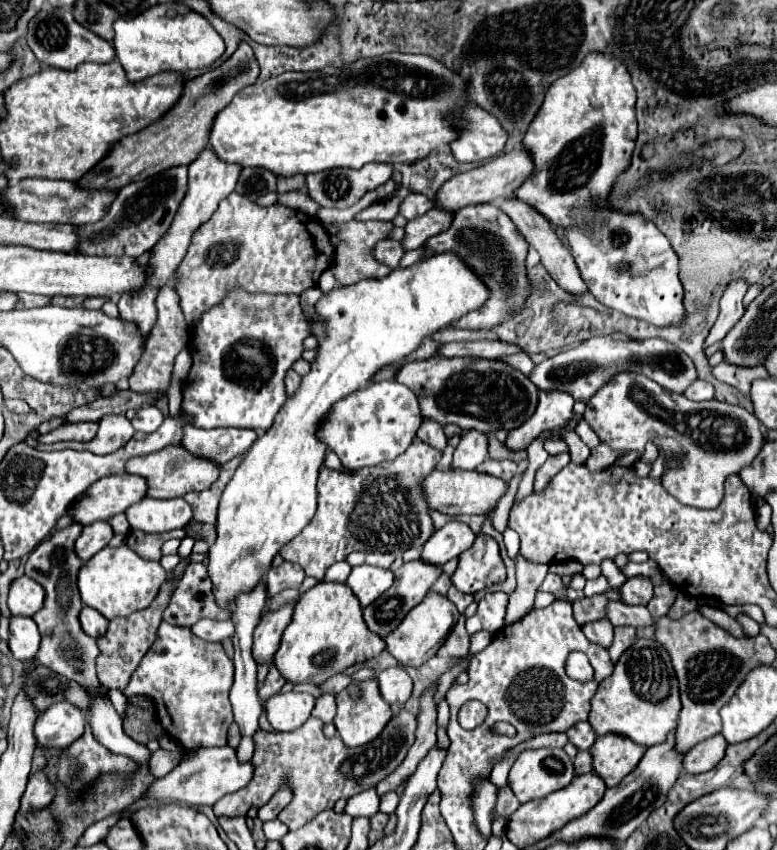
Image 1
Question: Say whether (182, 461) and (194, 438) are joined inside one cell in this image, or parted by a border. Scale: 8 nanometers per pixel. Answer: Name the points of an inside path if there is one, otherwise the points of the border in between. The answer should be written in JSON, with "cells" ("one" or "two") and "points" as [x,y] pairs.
{"cells":"two","points":[[180,446],[183,446],[191,455],[194,455],[196,458],[206,459],[208,462],[216,463],[219,466]]}

